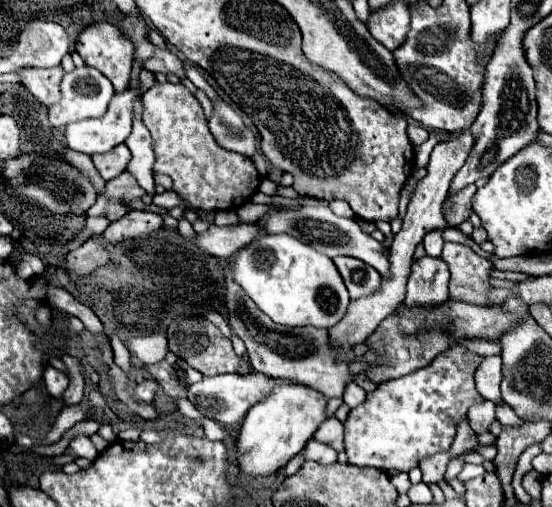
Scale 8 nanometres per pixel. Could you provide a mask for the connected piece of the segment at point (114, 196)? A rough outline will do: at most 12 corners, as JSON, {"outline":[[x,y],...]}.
{"outline":[[123,172],[107,182],[89,216],[119,220],[129,212],[125,200],[145,190]]}

